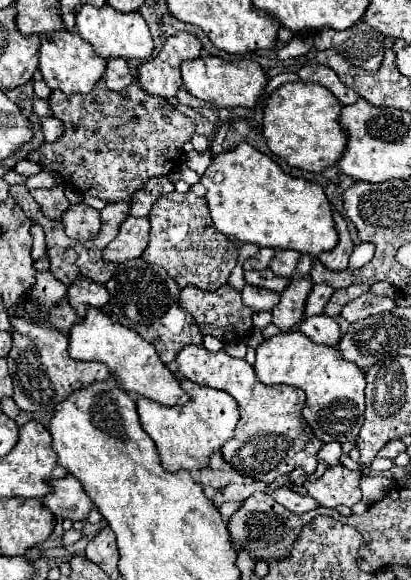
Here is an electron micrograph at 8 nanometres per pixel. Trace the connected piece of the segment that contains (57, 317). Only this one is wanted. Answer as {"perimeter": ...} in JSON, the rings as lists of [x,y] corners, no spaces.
{"perimeter":[[[59,302],[59,306],[55,306],[55,310],[51,310],[51,318],[49,320],[57,330],[69,332],[71,326],[75,322],[79,322],[81,318],[75,314],[75,310],[69,306],[69,302]]]}

